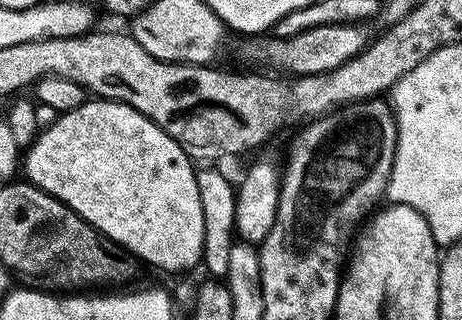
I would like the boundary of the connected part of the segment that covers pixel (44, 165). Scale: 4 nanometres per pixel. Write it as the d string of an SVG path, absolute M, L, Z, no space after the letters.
M87 101L80 108L61 114L56 123L47 128L32 144L26 155L26 171L27 167L27 182L39 187L47 195L53 195L58 201L62 201L75 215L85 219L95 231L99 231L101 235L105 235L107 239L135 255L141 264L149 263L150 266L157 267L160 271L192 271L203 264L206 217L202 217L202 193L198 193L198 181L196 180L198 171L194 166L194 160L184 152L182 145L178 145L178 141L174 141L174 137L170 137L161 127L154 125L154 121L150 121L145 115L138 113L125 103Z

